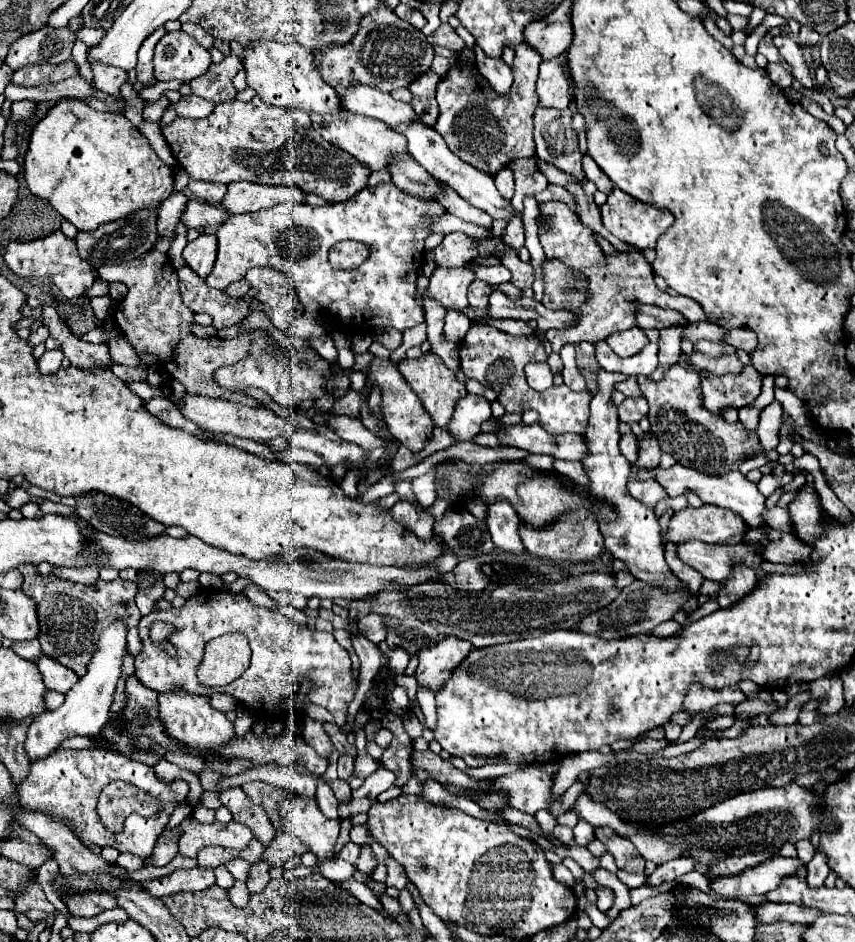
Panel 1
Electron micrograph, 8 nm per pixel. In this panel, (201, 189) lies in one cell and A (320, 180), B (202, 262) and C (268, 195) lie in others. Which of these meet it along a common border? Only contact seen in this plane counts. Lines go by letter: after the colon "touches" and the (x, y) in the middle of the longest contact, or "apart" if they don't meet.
A: touches (209, 181)
B: apart
C: touches (224, 194)

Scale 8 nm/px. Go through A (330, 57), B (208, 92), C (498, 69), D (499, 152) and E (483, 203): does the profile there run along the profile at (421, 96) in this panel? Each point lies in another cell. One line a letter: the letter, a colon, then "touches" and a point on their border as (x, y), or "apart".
A: touches (419, 75)
B: apart
C: apart
D: touches (436, 101)
E: touches (425, 123)

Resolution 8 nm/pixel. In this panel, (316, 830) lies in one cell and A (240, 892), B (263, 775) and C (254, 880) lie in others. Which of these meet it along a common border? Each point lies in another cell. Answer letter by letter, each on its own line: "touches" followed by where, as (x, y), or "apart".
A: apart
B: touches (301, 793)
C: apart

